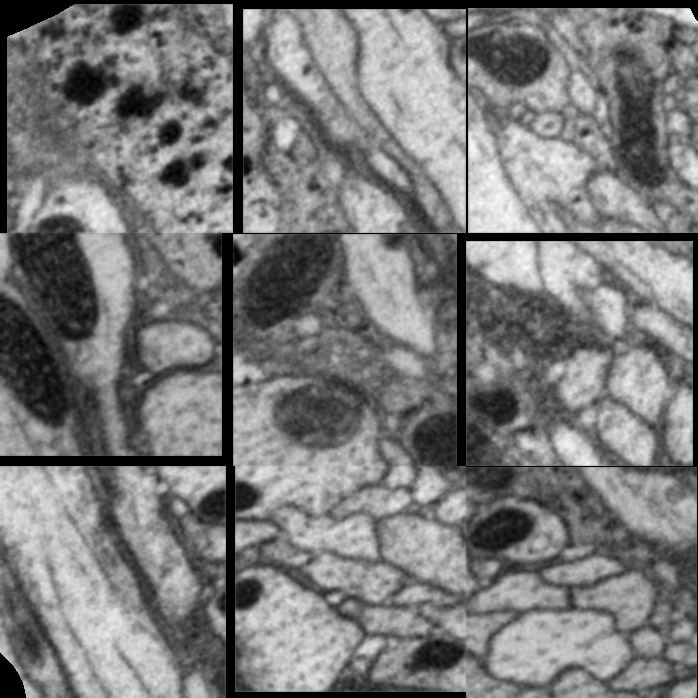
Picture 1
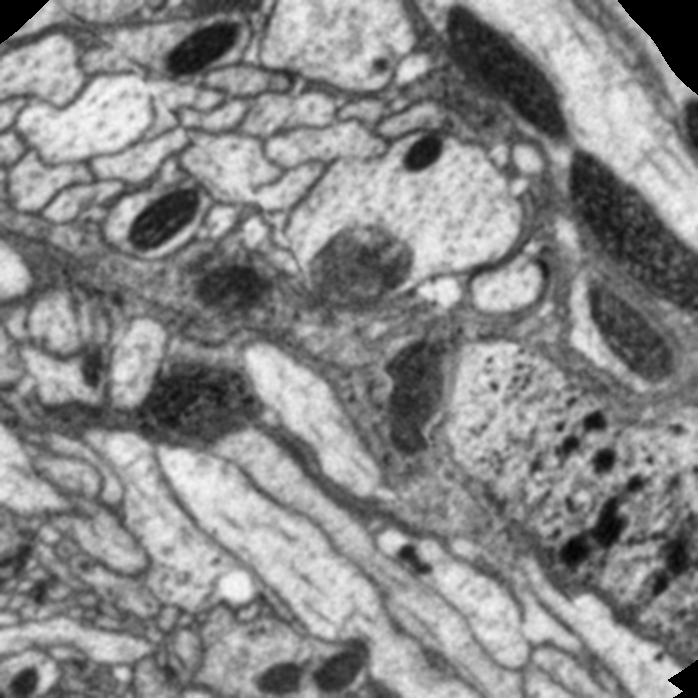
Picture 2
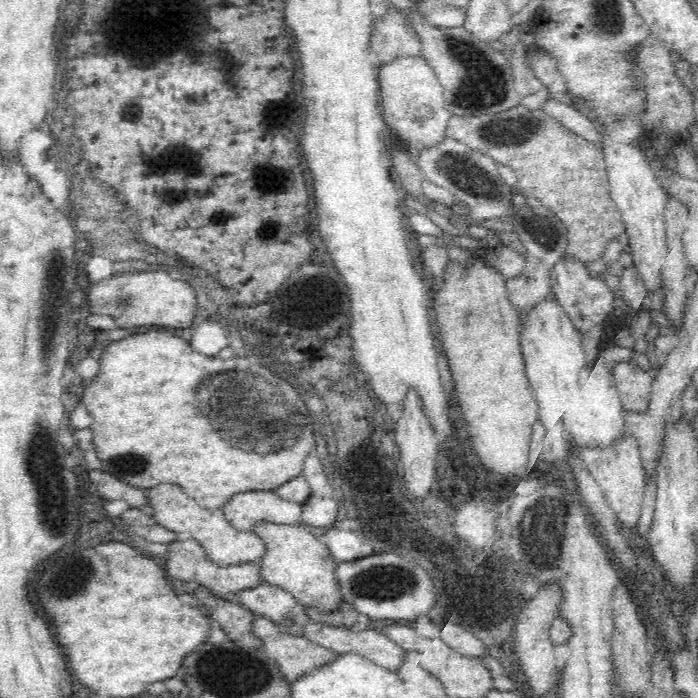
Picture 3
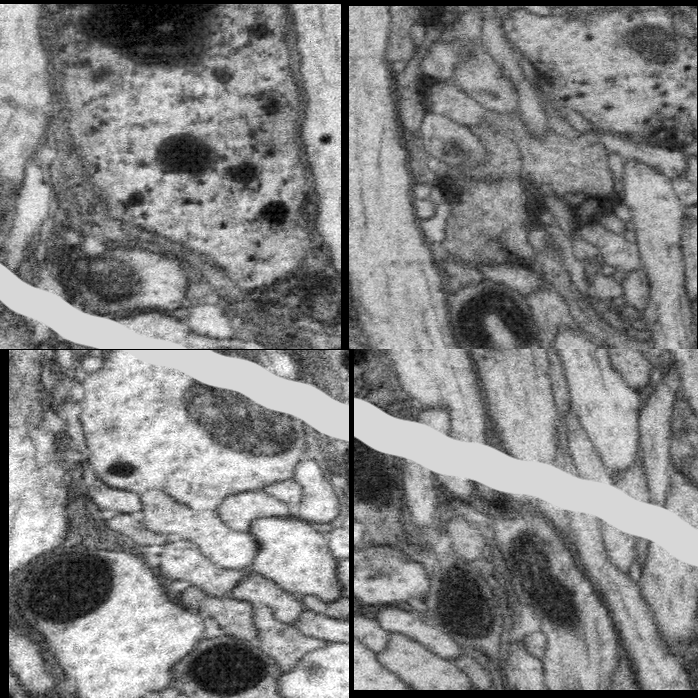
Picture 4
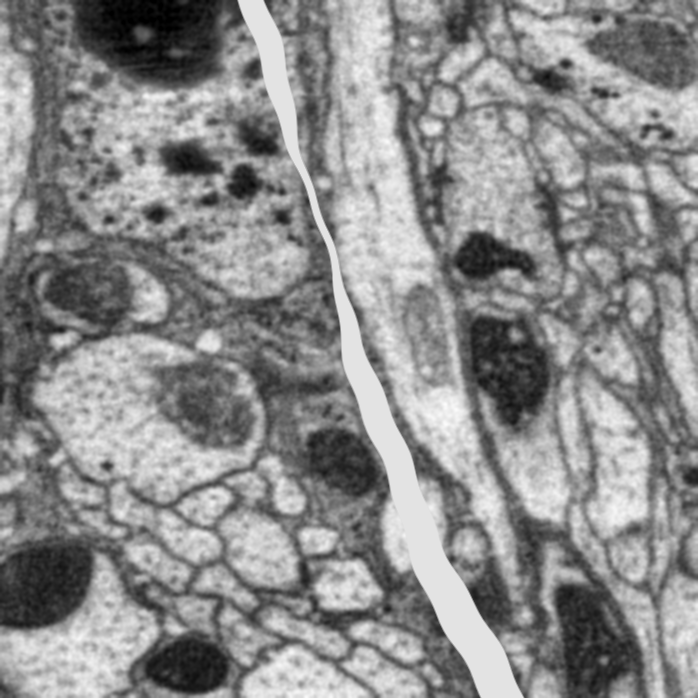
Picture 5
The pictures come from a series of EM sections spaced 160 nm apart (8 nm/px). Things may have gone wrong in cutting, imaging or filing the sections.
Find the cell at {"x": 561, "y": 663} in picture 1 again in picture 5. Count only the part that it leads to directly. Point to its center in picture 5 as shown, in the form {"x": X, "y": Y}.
{"x": 294, "y": 684}

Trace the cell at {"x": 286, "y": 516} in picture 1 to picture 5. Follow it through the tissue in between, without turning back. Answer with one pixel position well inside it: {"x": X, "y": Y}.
{"x": 201, "y": 547}

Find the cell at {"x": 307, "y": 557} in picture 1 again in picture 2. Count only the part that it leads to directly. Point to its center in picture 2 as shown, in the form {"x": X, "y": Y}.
{"x": 369, "y": 111}

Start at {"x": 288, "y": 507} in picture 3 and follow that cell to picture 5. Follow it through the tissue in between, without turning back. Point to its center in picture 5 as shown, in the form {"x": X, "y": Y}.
{"x": 204, "y": 507}

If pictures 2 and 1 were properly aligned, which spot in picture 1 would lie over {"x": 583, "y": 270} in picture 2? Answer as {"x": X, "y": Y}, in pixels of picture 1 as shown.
{"x": 87, "y": 343}

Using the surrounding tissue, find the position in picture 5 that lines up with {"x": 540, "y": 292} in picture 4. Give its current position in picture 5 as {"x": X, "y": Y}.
{"x": 549, "y": 293}

